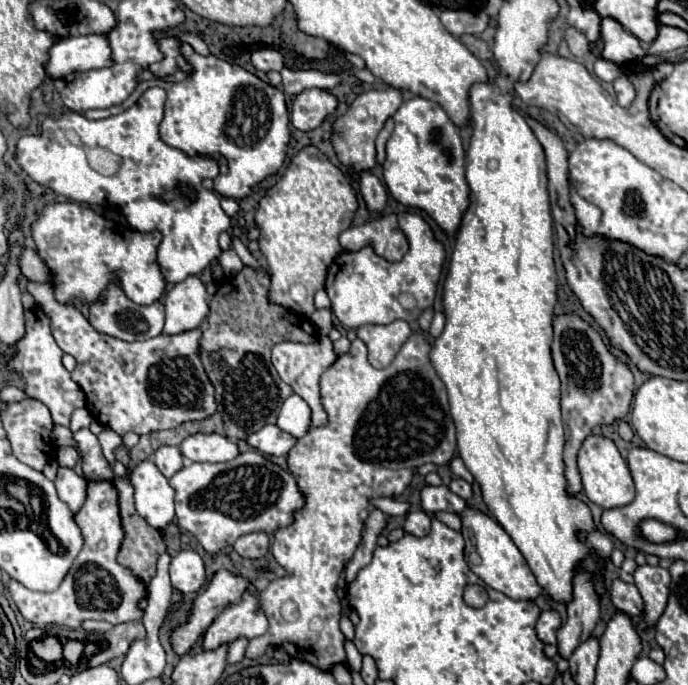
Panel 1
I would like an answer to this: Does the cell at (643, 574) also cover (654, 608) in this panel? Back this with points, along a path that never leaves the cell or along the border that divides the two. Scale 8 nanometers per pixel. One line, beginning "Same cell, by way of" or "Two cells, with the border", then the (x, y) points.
Same cell, by way of (645, 591)

